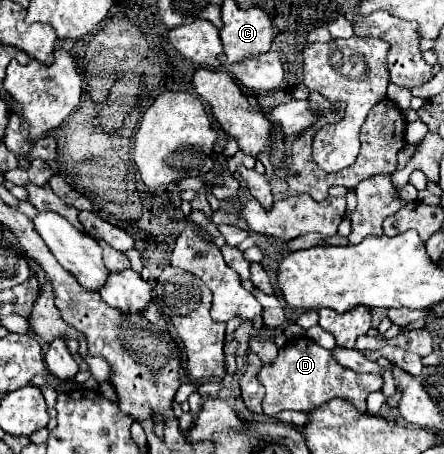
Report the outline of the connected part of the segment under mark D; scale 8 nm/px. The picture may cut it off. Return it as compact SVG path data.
M305 334L291 338L285 346L281 346L279 356L273 362L261 366L259 380L267 390L265 398L263 398L263 412L269 416L275 416L283 410L311 412L311 410L323 406L325 402L329 402L333 398L347 398L359 410L363 410L367 394L375 392L383 386L381 376L357 374L351 368L341 366L333 358L333 352L321 348L315 340L311 340Z

